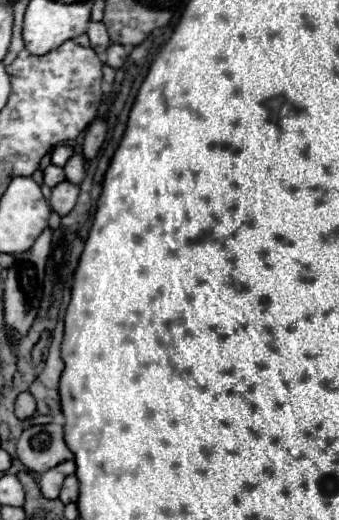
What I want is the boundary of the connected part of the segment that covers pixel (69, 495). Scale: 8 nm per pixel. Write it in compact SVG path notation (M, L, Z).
M67 476L65 482L63 482L63 488L61 488L61 494L59 494L59 500L63 504L69 504L69 502L77 502L77 476Z

